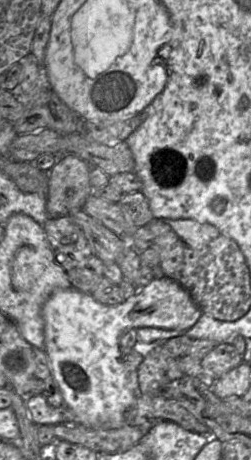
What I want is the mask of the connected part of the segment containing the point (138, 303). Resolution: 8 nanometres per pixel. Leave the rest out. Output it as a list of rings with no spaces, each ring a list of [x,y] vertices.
[[[165,276],[153,279],[119,305],[102,304],[73,287],[55,290],[45,302],[42,314],[44,349],[51,362],[51,375],[59,385],[64,405],[74,414],[74,423],[110,430],[127,424],[126,413],[139,394],[137,371],[126,367],[119,347],[122,331],[143,327],[188,330],[202,311],[182,285]]]

